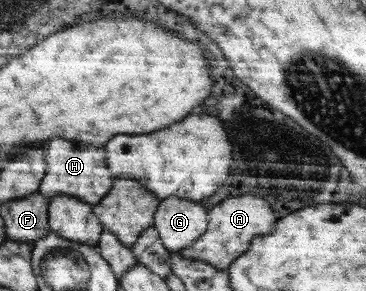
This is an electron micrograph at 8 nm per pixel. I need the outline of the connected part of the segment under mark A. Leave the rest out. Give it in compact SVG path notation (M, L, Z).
M253 195L225 199L217 207L214 206L207 211L205 233L197 241L193 241L191 245L179 250L178 253L185 259L199 259L199 261L211 264L211 267L227 270L250 249L254 238L271 233L275 225L277 225L275 213L269 207L269 203L265 203L263 199L253 197Z

